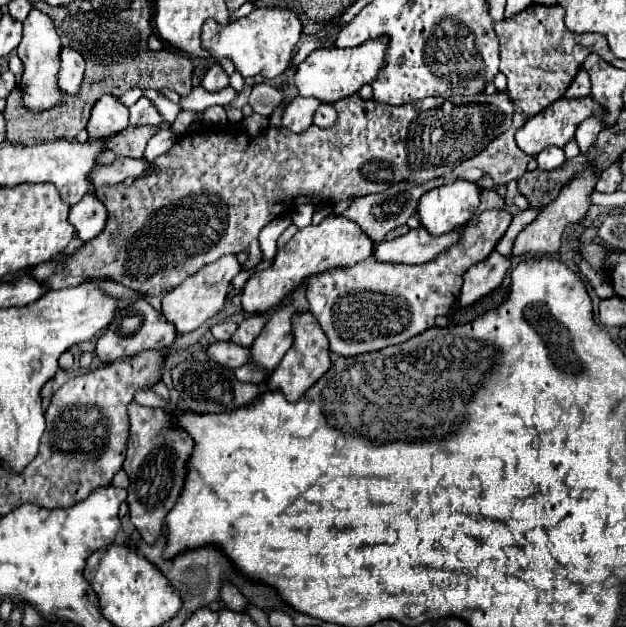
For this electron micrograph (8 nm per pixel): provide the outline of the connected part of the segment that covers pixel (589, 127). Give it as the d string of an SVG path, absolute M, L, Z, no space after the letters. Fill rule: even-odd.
M589 116L587 122L579 124L579 128L575 130L575 138L577 138L577 142L579 142L581 152L587 152L587 150L591 148L591 144L593 144L595 138L597 138L597 134L601 132L601 128L603 128L601 120L595 120L595 118L591 118L591 116Z

